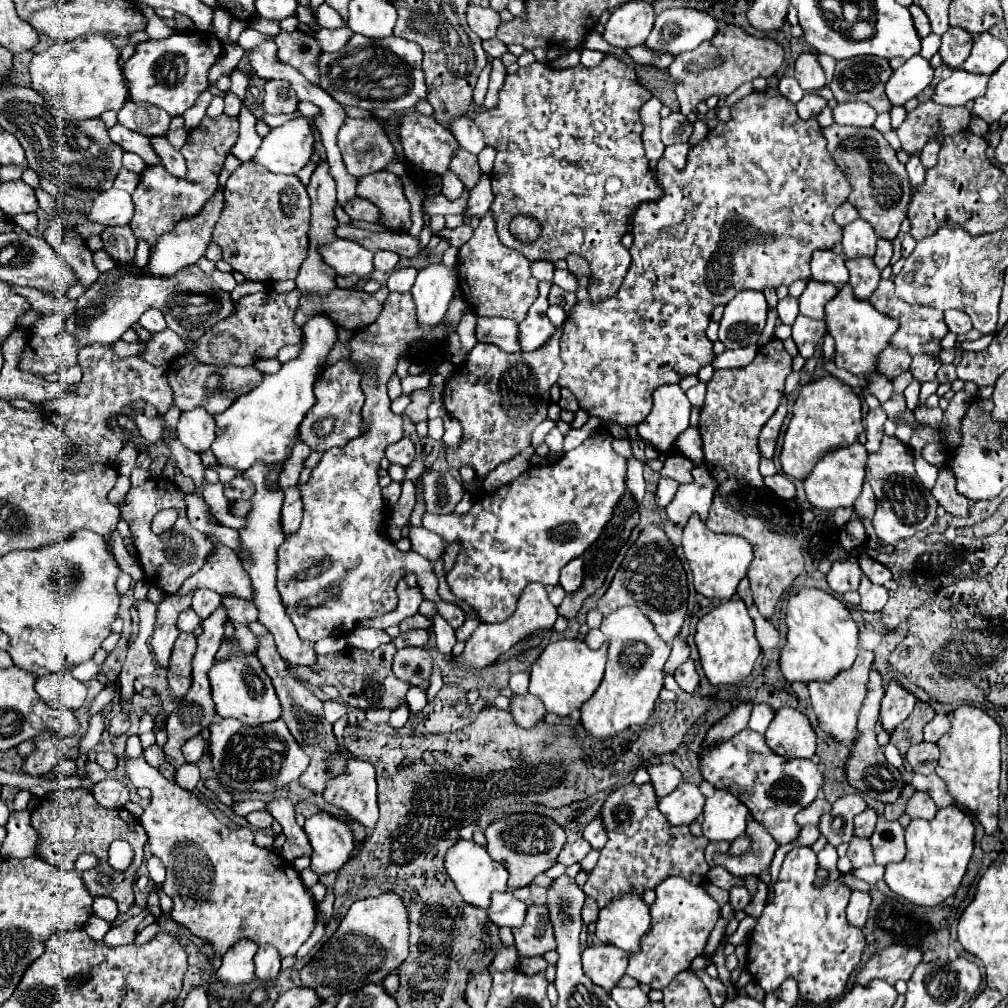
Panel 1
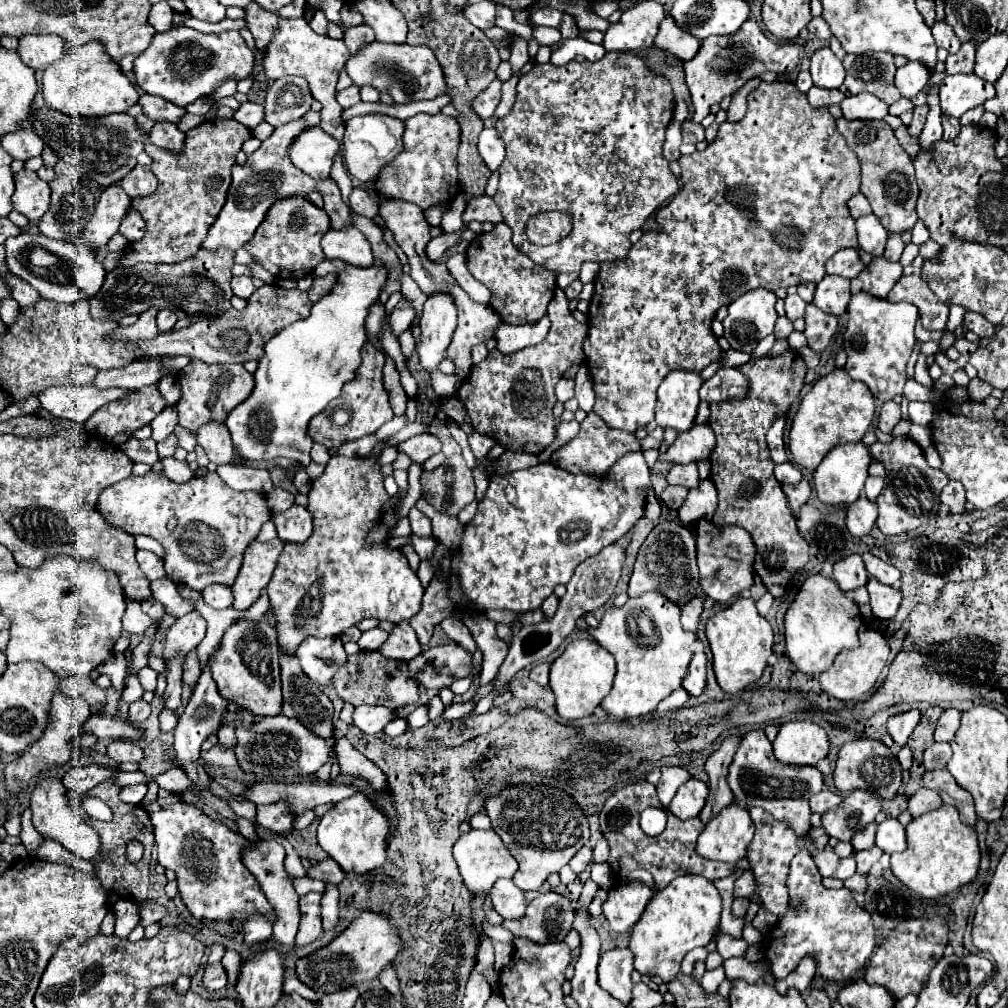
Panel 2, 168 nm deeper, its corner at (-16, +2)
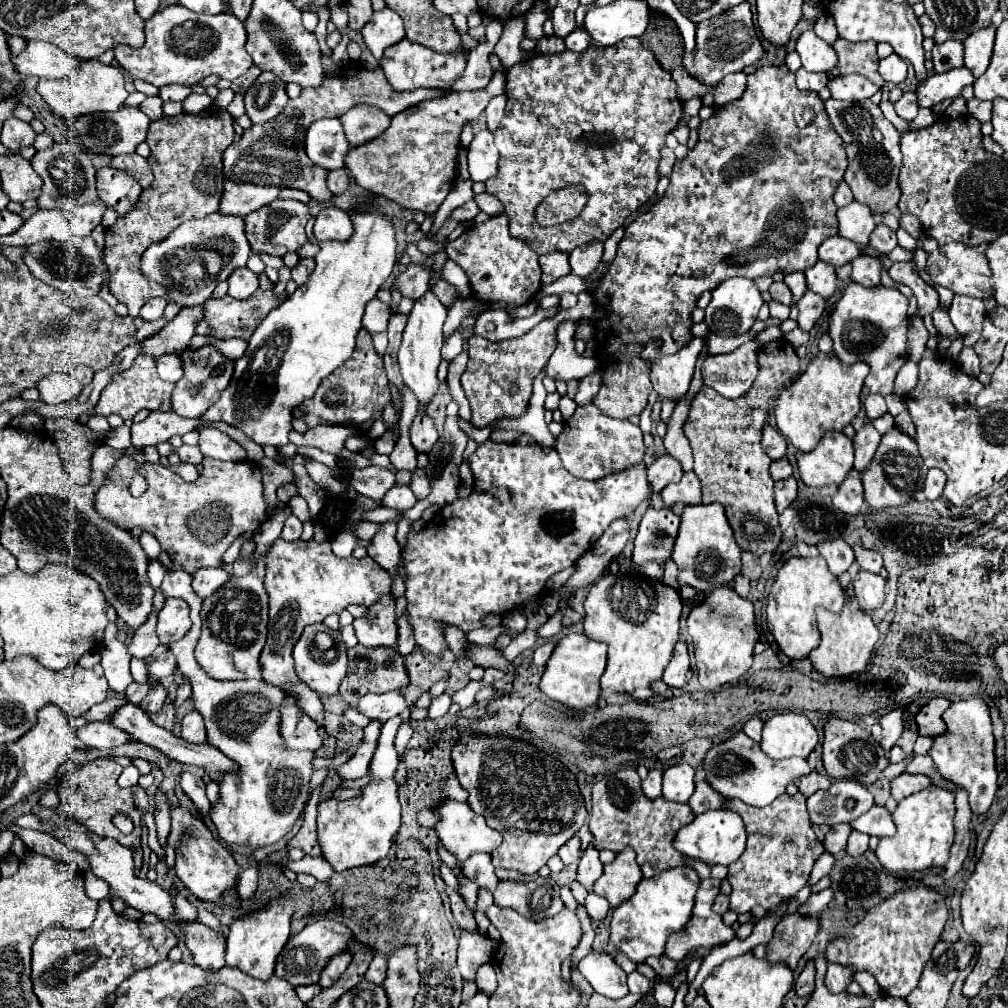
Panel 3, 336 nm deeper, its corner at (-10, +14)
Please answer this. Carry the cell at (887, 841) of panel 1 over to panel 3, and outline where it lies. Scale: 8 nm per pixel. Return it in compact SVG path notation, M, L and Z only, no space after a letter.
M874 805L868 813L858 817L850 825L860 833L868 833L868 835L876 835L876 837L890 837L896 833L896 825L892 821L890 811L880 805Z

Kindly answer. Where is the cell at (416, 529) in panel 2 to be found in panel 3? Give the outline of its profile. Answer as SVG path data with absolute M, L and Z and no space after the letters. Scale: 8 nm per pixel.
M394 485L386 495L384 495L384 499L382 499L384 503L382 505L386 505L386 507L390 507L390 509L396 509L396 511L402 511L402 513L406 513L406 511L410 511L414 505L416 505L416 497L414 497L414 493L410 491L410 487L398 487L398 485Z

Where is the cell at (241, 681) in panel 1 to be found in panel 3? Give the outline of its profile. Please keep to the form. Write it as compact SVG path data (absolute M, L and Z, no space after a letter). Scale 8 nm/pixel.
M256 573L244 575L240 579L228 579L222 589L204 599L202 617L204 623L200 641L196 645L196 661L208 673L208 677L218 681L262 681L258 657L266 645L268 633L268 595L262 579L256 577Z

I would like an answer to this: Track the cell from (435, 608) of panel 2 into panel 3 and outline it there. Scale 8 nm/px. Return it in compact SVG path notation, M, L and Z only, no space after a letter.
M402 613L398 619L398 651L400 655L408 655L416 647L412 629L410 629L410 619L408 613Z

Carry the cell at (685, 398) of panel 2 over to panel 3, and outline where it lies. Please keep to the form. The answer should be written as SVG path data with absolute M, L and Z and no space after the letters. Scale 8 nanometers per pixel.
M696 337L676 355L662 357L654 341L646 345L646 349L642 351L642 357L652 363L650 381L660 399L678 403L688 393L688 387L696 369L696 361L704 347L706 347L706 341Z

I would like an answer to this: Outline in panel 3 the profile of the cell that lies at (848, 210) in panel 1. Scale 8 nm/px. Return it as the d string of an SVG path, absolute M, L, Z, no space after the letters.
M842 181L840 187L838 187L836 193L834 193L834 203L836 203L838 207L844 207L844 205L850 205L852 201L854 201L854 195L850 193L850 187Z

